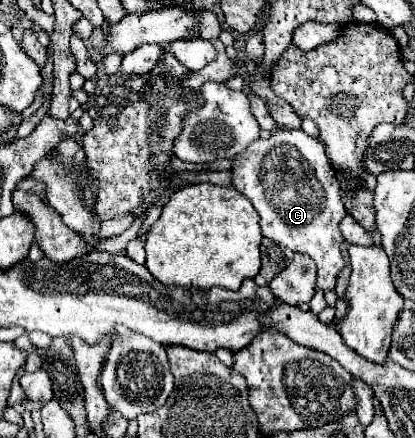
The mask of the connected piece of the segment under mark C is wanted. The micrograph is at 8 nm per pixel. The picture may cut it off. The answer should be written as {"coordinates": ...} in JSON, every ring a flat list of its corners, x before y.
{"coordinates":[[302,128,298,130,280,130,272,134,268,140,254,140,240,156,234,156,232,160,232,184,250,198,254,204,256,212,260,214,260,226,262,234,292,252,308,254,316,266,318,266,318,278,316,286,322,290,334,290,336,280,340,270,346,266,342,254,340,254,340,244,342,244,342,234,340,234,340,220,346,216,346,208,342,204,340,196,340,186,336,182,332,164,328,164,328,156,324,152,324,144,320,144,318,138,308,136]]}

